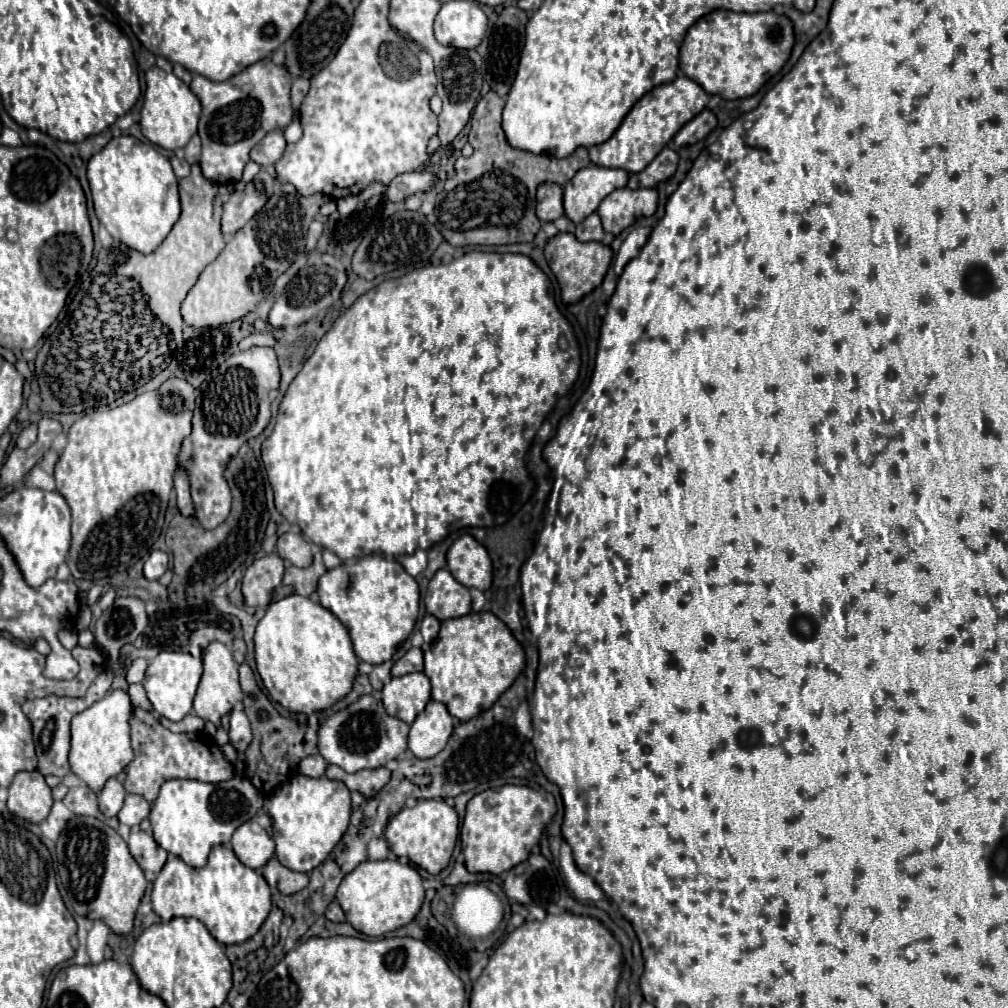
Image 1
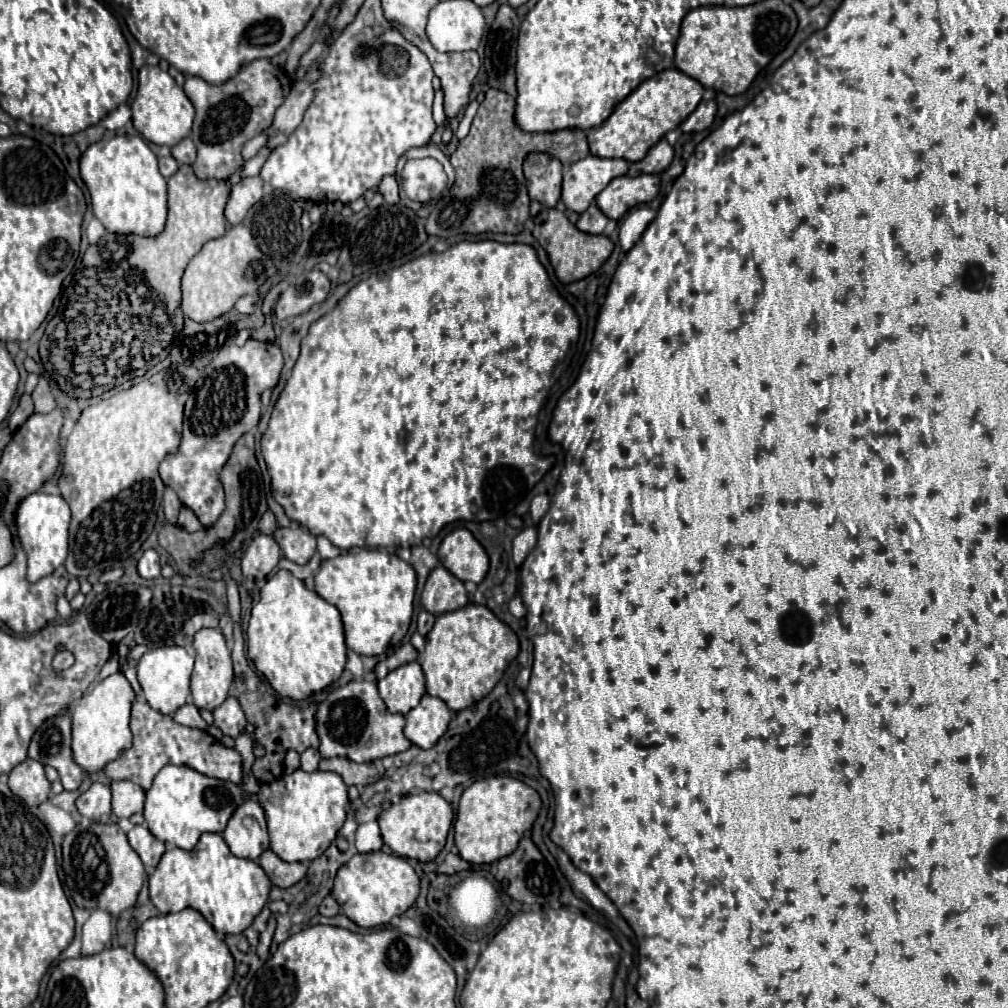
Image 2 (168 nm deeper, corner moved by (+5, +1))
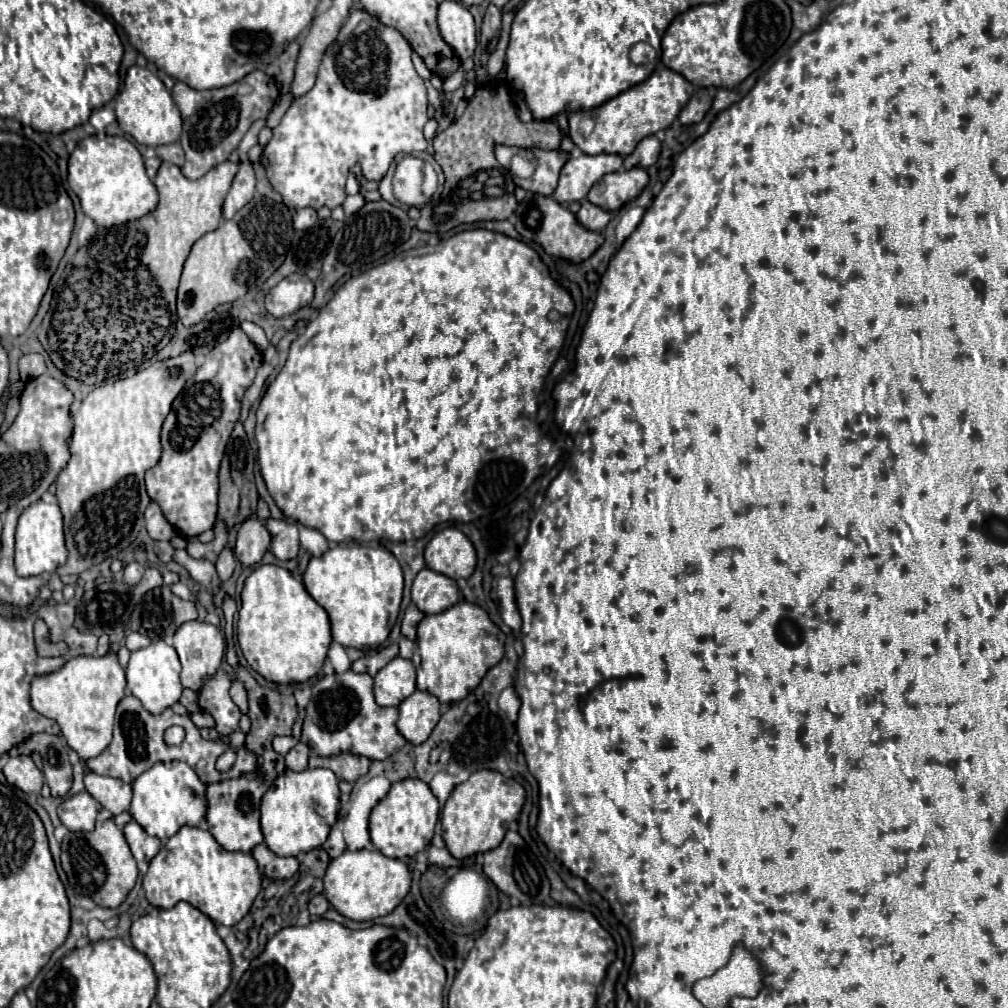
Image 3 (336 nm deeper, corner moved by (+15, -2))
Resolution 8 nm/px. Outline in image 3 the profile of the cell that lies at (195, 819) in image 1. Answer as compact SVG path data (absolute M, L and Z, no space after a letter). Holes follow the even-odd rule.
M157 762L133 782L133 802L129 814L137 824L159 840L167 840L183 826L199 826L207 814L207 786L185 762Z

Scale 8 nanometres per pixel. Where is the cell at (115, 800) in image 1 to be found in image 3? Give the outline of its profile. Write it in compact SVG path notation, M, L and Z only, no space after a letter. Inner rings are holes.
M79 792L69 800L63 800L61 806L57 808L57 814L69 830L77 832L77 830L93 830L99 810L101 810L99 802L89 792Z

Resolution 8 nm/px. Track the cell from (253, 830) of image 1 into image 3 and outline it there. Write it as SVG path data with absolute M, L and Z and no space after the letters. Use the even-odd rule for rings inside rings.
M257 772L207 786L207 800L209 800L207 824L209 824L209 832L227 852L249 854L257 844L263 842L263 834L261 834L261 828L259 828L259 802L261 802L261 796L265 794L265 790L269 786L271 784L267 780L265 782L257 780Z

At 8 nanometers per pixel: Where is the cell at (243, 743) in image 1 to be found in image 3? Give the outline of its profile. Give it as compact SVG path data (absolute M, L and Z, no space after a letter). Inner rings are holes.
M219 670L213 680L205 682L205 688L199 692L199 706L201 710L209 712L215 720L215 730L221 736L229 736L239 730L241 712L229 696L231 678Z

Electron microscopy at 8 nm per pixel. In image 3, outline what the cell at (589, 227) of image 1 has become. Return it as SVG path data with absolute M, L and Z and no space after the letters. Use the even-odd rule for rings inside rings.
M583 200L581 208L577 212L577 220L583 228L587 228L591 232L601 232L607 226L607 222L611 220L611 212L605 212L599 206L589 204L589 200Z

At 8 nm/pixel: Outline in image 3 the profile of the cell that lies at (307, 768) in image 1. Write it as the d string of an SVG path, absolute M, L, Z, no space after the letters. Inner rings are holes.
M299 742L295 748L291 748L285 756L285 764L293 772L301 772L307 768L307 758L309 758L309 746Z

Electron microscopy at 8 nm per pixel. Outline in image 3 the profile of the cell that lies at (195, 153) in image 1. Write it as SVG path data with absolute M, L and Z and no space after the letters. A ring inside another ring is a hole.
M173 142L173 144L165 144L165 146L157 146L155 148L157 156L165 162L171 162L175 166L183 166L185 162L185 156L183 156L183 150L181 150L181 144L179 142Z

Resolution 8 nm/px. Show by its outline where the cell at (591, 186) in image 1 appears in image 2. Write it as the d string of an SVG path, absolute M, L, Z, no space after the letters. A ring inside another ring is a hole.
M587 155L571 163L563 173L563 203L569 211L583 213L597 197L599 191L615 177L627 173L629 163L623 159L603 159Z

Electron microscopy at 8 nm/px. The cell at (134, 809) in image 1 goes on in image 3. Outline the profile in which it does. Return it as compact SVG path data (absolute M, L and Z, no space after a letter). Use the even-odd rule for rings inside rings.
M89 772L85 776L85 788L113 816L129 810L131 786L125 784L123 780L109 778L109 776L99 776L99 774Z

